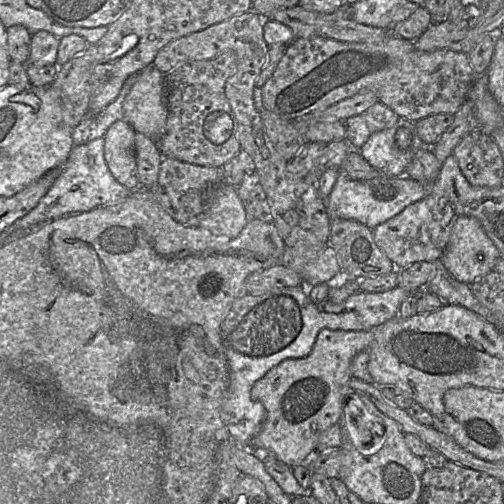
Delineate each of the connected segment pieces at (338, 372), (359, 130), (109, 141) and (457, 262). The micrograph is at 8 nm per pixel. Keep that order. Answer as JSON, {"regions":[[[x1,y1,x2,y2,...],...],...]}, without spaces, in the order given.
{"regions":[[[323,329,319,332,317,339,315,341,312,352,305,358,295,358,288,359,281,362,279,365,271,369,262,379,260,379,252,388,252,398,259,401,266,410,266,419,260,433,252,440,251,445,254,447,254,450,262,450,269,455,276,456,279,460,289,465,290,467,295,467,297,465,306,464,309,459,314,456,316,448,318,445,318,439,322,432,335,425,338,422,341,422,343,415,343,408,350,397,351,391,349,387,349,382,351,379,350,366,355,355,361,351,368,350,371,346,371,343,374,339,373,330,367,331,345,331,345,330,330,330]],[[378,101,364,114,344,121,346,140,353,150,359,151,373,133,389,129,399,120,400,117,393,110]],[[125,120,114,122,104,139,104,158,113,177,128,189,141,187,137,176,135,130]],[[460,216,456,218,449,243,441,260,454,279,471,285,493,271,501,257,500,252,485,233,481,223,474,217]]]}

